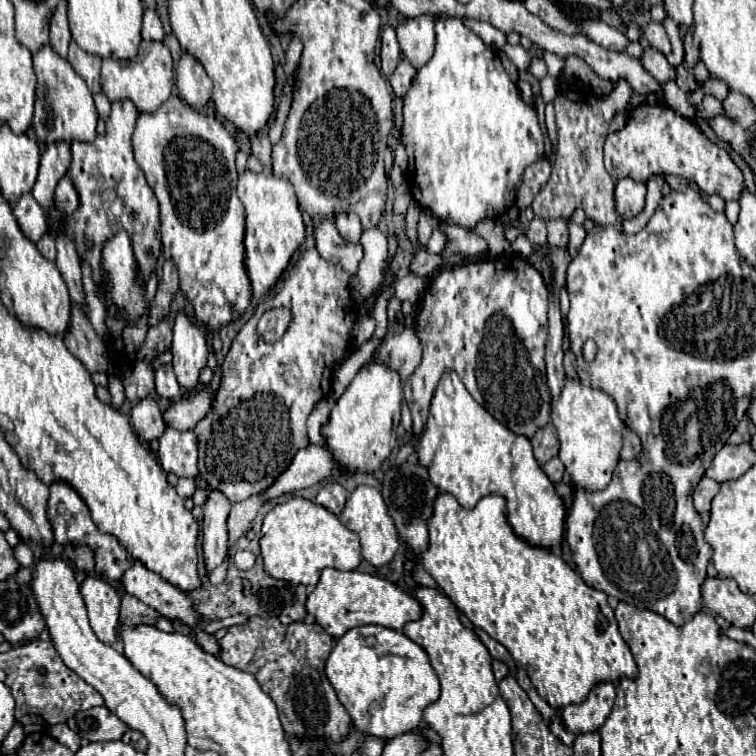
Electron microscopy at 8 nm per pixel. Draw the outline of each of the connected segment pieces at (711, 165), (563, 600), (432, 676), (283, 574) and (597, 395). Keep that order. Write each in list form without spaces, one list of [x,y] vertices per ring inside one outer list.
[[[643,104],[633,108],[625,128],[607,136],[605,168],[615,180],[629,176],[633,180],[647,182],[649,176],[681,176],[695,182],[701,192],[717,194],[725,202],[737,200],[739,192],[743,190],[743,174],[729,154],[703,136],[693,122],[675,114],[663,104]]]
[[[443,492],[433,502],[433,516],[427,520],[427,530],[429,548],[421,552],[423,568],[477,628],[509,650],[513,660],[531,678],[539,696],[555,710],[585,700],[589,690],[599,682],[611,680],[617,684],[623,676],[637,676],[637,664],[621,638],[613,610],[607,604],[607,594],[587,586],[577,570],[551,548],[533,546],[517,536],[507,520],[507,502],[503,496],[485,496],[475,508],[465,510],[451,494]]]
[[[359,626],[341,636],[327,658],[325,674],[355,728],[383,740],[417,728],[423,710],[439,698],[439,678],[425,650],[403,632],[383,626]]]
[[[293,496],[271,508],[263,520],[261,548],[265,572],[269,576],[305,586],[315,586],[321,570],[327,566],[337,570],[355,570],[361,562],[359,536],[345,528],[333,512],[301,496]]]
[[[565,378],[565,386],[561,390],[561,396],[557,402],[553,402],[551,408],[551,422],[557,428],[557,438],[559,438],[559,460],[565,464],[565,470],[571,474],[575,488],[585,488],[585,490],[601,490],[611,482],[611,474],[615,464],[619,462],[619,450],[621,450],[621,430],[623,422],[617,416],[615,402],[609,394],[589,388],[581,384],[575,378]]]

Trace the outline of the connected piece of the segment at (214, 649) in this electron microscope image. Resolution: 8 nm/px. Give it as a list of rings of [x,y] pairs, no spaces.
[[[199,630],[199,632],[197,632],[197,642],[199,642],[199,646],[201,646],[205,652],[209,652],[209,654],[213,654],[213,656],[219,656],[221,648],[219,648],[219,642],[217,642],[215,636],[205,634],[203,630]]]

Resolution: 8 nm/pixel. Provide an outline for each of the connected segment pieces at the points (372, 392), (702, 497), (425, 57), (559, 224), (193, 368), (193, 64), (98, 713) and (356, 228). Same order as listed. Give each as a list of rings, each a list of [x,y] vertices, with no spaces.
[[[369,360],[337,400],[323,434],[327,448],[351,472],[373,472],[391,454],[395,446],[395,428],[401,424],[403,382],[389,364]]]
[[[705,476],[705,478],[697,484],[695,494],[693,494],[693,500],[695,500],[695,508],[697,508],[699,514],[709,512],[711,500],[713,500],[713,496],[717,496],[717,492],[719,492],[719,482],[715,482],[713,478],[707,478],[707,476]]]
[[[421,16],[421,18],[409,18],[397,26],[397,40],[401,46],[401,52],[409,64],[413,64],[415,70],[425,66],[435,48],[435,30],[433,30],[433,16]]]
[[[549,220],[547,222],[547,232],[549,232],[549,246],[567,246],[567,238],[569,238],[569,230],[567,230],[567,222],[565,220]]]
[[[179,310],[173,326],[173,368],[183,388],[193,390],[199,382],[199,372],[207,364],[207,340],[191,322],[185,310]]]
[[[183,54],[175,68],[175,84],[179,96],[193,110],[201,110],[211,100],[211,80],[197,58]]]
[[[105,706],[89,708],[85,712],[77,712],[67,720],[67,726],[77,732],[83,740],[89,742],[109,742],[121,740],[121,736],[129,730],[115,714],[111,714]]]
[[[341,212],[341,214],[335,216],[335,224],[337,224],[337,230],[341,232],[341,236],[345,240],[359,242],[361,232],[363,232],[363,226],[361,226],[357,214],[353,214],[353,212]]]

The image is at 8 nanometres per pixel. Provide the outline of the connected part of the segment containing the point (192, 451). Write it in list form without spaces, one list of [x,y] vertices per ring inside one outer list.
[[[167,426],[165,434],[159,438],[159,462],[165,472],[175,472],[177,476],[195,478],[197,470],[197,436],[193,430],[179,432]]]

